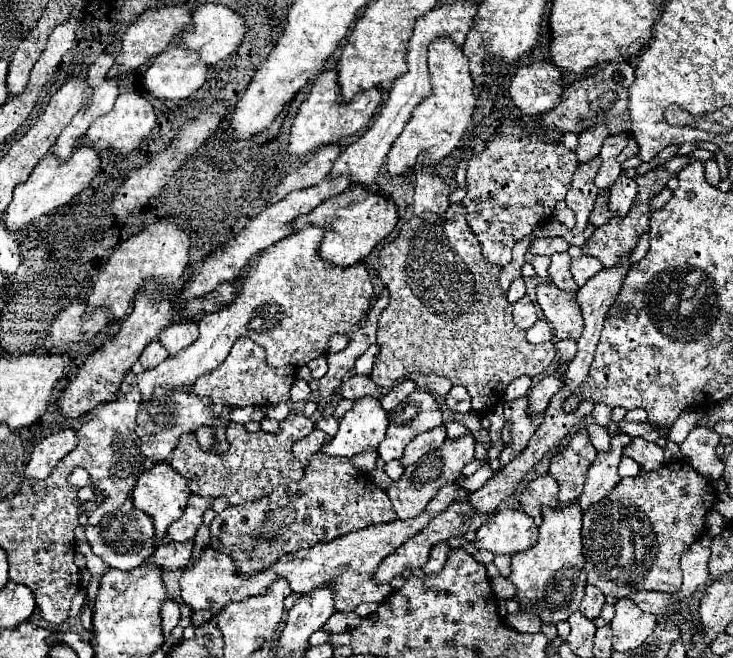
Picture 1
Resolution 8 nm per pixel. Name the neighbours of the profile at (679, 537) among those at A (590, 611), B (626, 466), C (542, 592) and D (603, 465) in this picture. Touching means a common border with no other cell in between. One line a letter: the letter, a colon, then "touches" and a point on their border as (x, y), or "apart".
A: touches (597, 588)
B: touches (633, 476)
C: touches (582, 548)
D: touches (604, 496)

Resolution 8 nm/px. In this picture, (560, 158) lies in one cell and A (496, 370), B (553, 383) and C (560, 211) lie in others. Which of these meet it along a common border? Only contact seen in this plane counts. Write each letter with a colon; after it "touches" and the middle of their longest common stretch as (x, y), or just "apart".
A: touches (477, 239)
B: apart
C: touches (554, 207)

